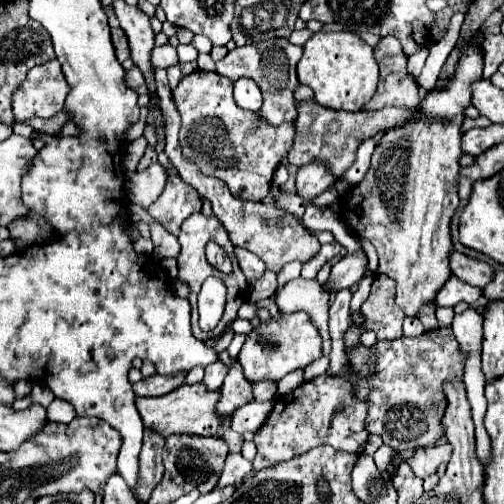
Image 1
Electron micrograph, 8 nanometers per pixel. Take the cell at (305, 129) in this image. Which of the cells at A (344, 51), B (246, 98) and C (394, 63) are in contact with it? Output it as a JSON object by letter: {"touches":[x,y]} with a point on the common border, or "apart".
{"A":{"touches":[335,108]},"B":"apart","C":{"touches":[386,106]}}

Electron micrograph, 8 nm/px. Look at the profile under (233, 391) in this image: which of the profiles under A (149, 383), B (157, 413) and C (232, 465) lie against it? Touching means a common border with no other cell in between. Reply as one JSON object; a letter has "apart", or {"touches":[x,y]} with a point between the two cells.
{"A":"apart","B":{"touches":[217,403]},"C":"apart"}

